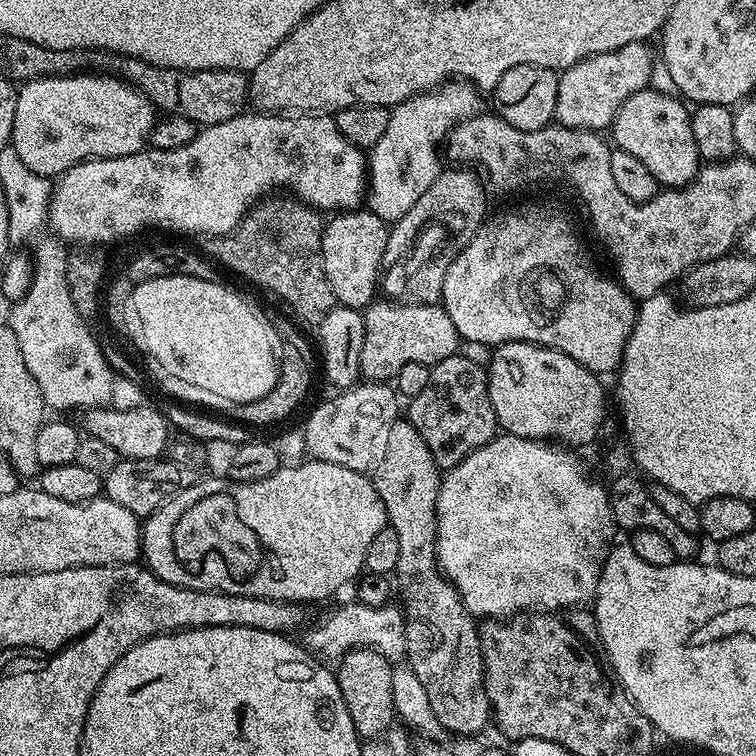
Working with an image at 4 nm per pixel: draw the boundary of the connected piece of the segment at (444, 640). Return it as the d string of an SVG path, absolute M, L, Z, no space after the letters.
M398 422L390 430L390 434L386 438L386 446L382 455L379 457L378 463L374 468L374 475L371 477L372 485L378 490L378 494L382 498L382 502L386 506L386 514L388 515L388 527L393 528L398 533L399 553L398 566L396 567L394 576L398 581L398 596L404 599L402 608L407 615L404 617L404 656L409 668L414 670L414 674L418 674L418 678L422 682L423 688L426 690L426 698L430 698L430 710L434 710L434 718L438 718L441 729L446 733L457 732L460 736L472 736L475 732L483 730L492 720L492 707L488 701L486 694L486 686L484 685L484 655L480 649L480 629L474 617L468 613L466 606L462 602L462 598L458 594L458 590L452 585L444 573L441 572L439 564L436 562L436 507L438 506L438 494L440 493L440 482L442 479L442 470L434 462L434 458L430 454L430 450L426 446L426 442L418 434L418 430L411 422Z

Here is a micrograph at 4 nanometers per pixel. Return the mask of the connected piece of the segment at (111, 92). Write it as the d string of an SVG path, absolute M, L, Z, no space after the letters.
M107 74L40 76L19 85L10 146L34 174L59 178L81 160L129 156L149 143L157 109L137 88Z

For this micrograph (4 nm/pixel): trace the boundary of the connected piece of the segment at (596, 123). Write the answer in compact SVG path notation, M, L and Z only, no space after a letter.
M644 42L627 44L613 52L587 56L582 62L563 69L559 73L555 123L566 128L607 129L622 102L651 85L654 57L648 53L648 47Z

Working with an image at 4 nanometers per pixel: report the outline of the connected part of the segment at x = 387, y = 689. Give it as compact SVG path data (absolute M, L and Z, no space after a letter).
M353 648L339 661L340 668L335 669L336 681L342 690L346 710L354 722L354 730L361 741L372 742L380 736L392 720L397 719L394 706L394 682L392 681L393 661L374 648Z

